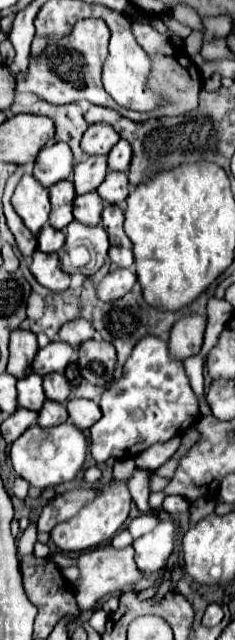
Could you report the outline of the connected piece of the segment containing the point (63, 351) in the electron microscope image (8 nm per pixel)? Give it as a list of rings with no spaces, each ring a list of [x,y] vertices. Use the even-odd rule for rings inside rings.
[[[50,342],[48,346],[38,350],[38,356],[32,362],[32,370],[38,376],[46,376],[50,372],[64,372],[70,358],[74,354],[74,348],[66,342]]]

